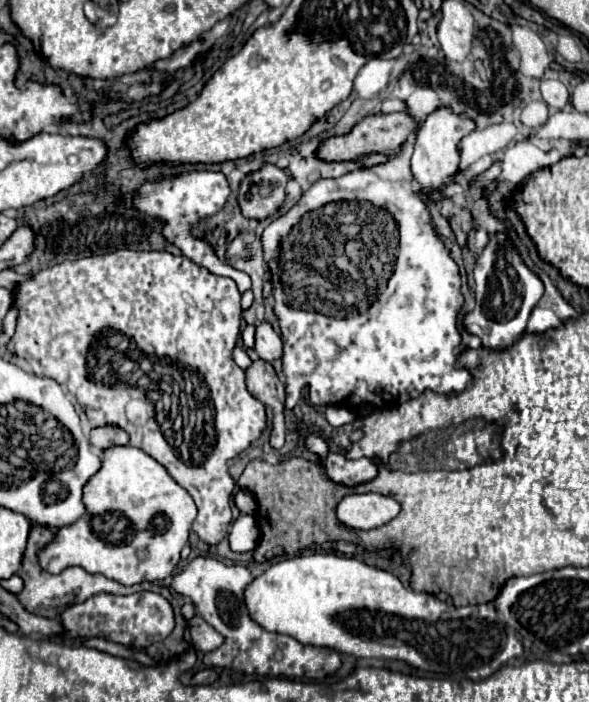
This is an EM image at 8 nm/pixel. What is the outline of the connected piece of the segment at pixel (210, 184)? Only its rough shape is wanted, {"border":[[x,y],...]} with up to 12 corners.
{"border":[[207,170],[143,184],[133,206],[165,222],[189,260],[237,286],[251,278],[219,262],[189,226],[221,210],[225,176]]}

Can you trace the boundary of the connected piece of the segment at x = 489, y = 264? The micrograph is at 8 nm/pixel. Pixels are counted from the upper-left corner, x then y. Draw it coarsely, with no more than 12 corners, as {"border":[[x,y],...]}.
{"border":[[505,234],[475,262],[463,328],[499,352],[525,332],[541,280]]}

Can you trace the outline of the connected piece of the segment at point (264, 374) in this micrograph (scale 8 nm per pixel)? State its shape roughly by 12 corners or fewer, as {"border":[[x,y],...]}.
{"border":[[273,366],[247,368],[247,390],[273,410],[269,444],[285,442],[285,384]]}

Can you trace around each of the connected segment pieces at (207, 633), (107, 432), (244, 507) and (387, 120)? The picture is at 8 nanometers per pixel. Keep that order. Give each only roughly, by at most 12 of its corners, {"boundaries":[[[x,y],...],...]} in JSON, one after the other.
{"boundaries":[[[201,616],[189,620],[193,646],[213,652],[225,638]],[[93,428],[91,444],[99,450],[129,446],[121,428]],[[245,490],[233,496],[241,514],[253,514],[257,508],[253,496]],[[409,114],[363,118],[349,134],[321,144],[341,162],[393,154],[415,128]]]}

